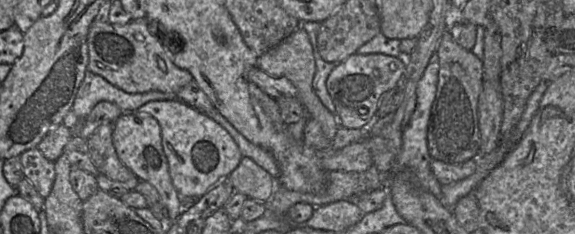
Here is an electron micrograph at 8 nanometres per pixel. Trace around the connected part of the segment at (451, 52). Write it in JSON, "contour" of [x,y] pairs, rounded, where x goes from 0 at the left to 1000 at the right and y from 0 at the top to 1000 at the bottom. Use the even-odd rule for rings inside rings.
{"contour":[[[779,115],[758,222],[763,244],[763,308],[744,521],[744,641],[755,684],[805,697],[826,671],[835,628],[831,423],[840,368],[840,274],[819,214],[809,214],[791,179]]]}

